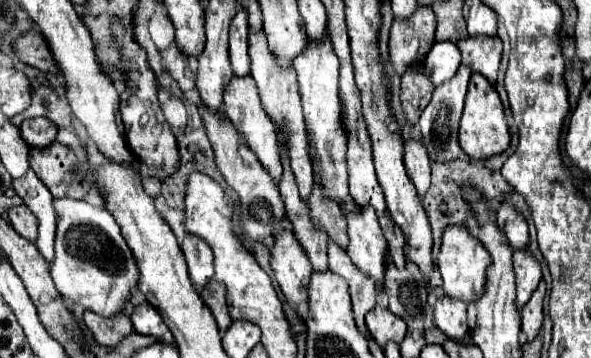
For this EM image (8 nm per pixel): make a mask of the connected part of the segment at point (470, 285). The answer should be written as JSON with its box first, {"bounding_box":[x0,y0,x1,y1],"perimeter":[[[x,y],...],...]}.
{"bounding_box":[438,225,490,301],"perimeter":[[[448,225],[442,233],[442,247],[438,253],[438,269],[442,273],[442,289],[452,299],[464,299],[474,301],[484,293],[484,277],[486,269],[490,265],[490,253],[486,247],[470,235],[470,231],[464,225]]]}

